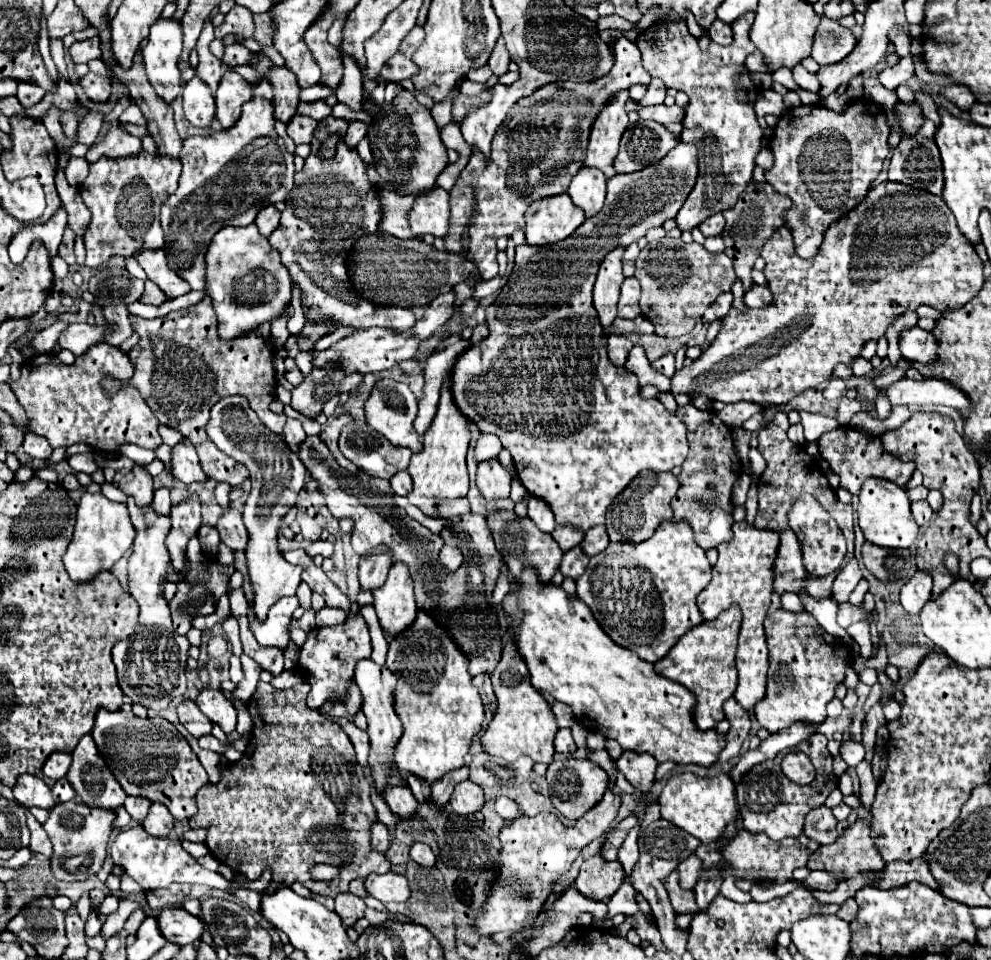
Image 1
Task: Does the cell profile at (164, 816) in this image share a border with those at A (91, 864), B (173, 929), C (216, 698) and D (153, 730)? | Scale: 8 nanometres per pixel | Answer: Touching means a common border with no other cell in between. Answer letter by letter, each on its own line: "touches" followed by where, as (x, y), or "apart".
A: apart
B: apart
C: apart
D: touches (166, 808)

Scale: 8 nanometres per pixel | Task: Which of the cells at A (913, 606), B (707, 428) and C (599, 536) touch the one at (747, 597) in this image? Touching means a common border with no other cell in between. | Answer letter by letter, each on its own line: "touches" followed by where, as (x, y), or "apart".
A: apart
B: touches (731, 536)
C: apart

